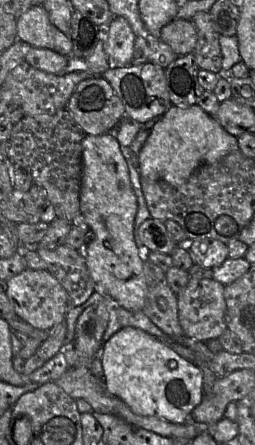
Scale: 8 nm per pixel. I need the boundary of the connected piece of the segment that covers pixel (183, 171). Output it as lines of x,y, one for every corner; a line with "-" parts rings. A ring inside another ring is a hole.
171,105
170,108
153,125
150,134
138,154
138,171
141,177
151,180
162,180
173,186
183,185
190,175
204,164
213,164
238,150
237,137
228,133
222,125
200,106

